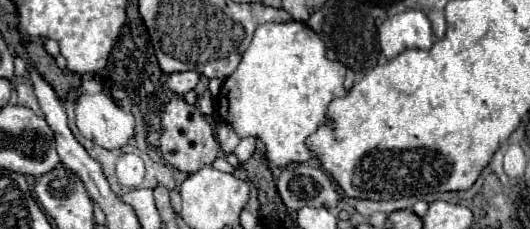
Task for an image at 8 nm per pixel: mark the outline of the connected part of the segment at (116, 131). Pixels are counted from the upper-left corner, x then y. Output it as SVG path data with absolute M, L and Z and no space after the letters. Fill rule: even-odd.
M106 93L78 95L74 115L80 135L104 149L120 149L134 135L132 113L122 111Z

